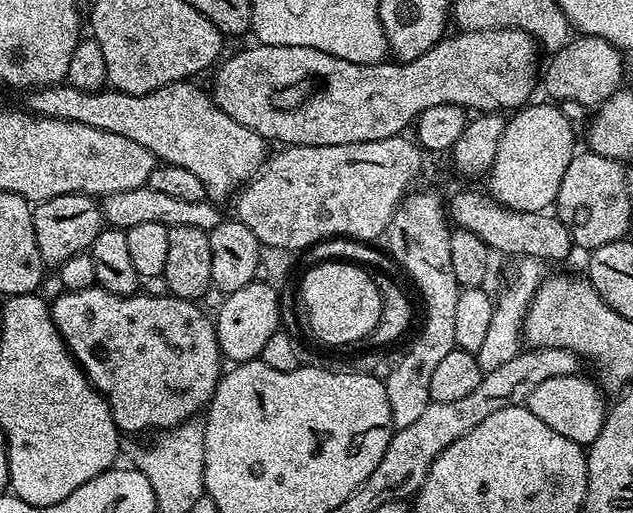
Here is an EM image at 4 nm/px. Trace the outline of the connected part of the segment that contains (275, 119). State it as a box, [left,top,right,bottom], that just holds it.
[212,28,540,146]

